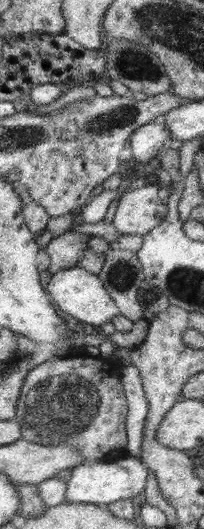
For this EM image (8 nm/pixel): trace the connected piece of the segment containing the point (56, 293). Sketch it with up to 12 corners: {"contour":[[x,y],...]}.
{"contour":[[72,266],[49,275],[56,306],[100,328],[120,315],[102,278]]}

